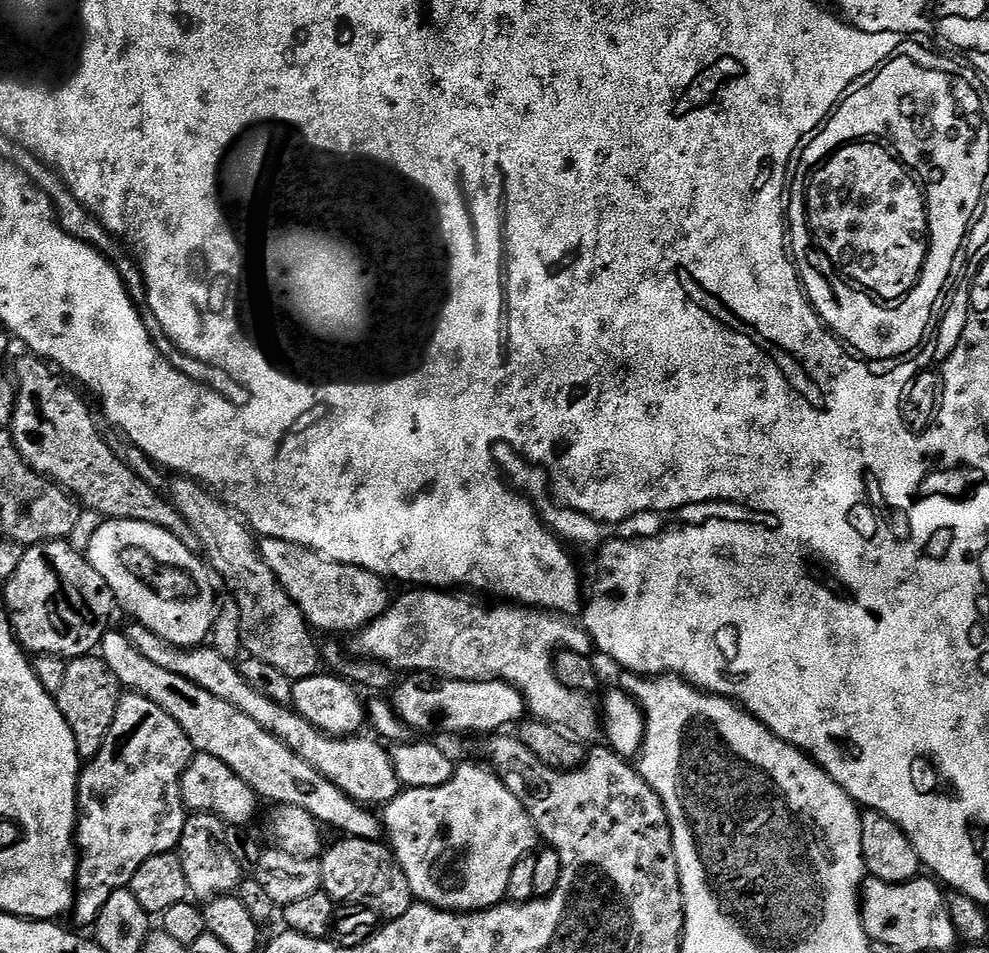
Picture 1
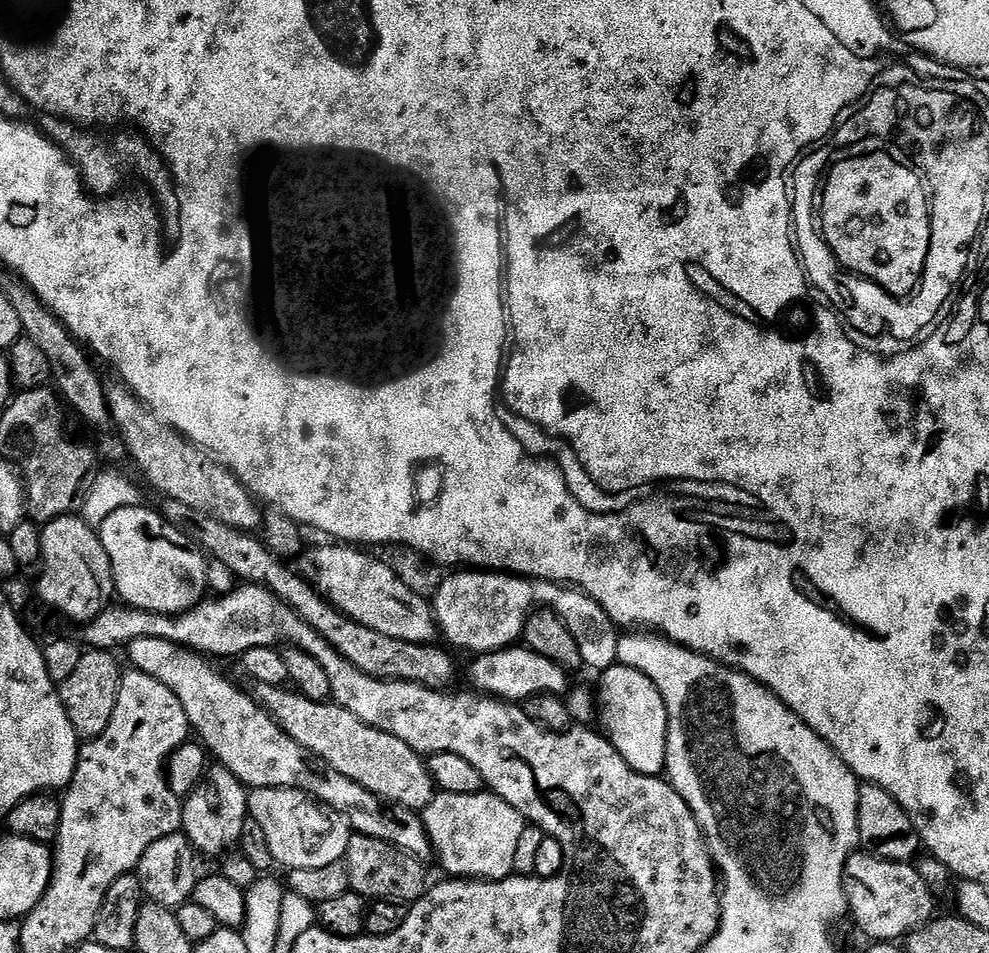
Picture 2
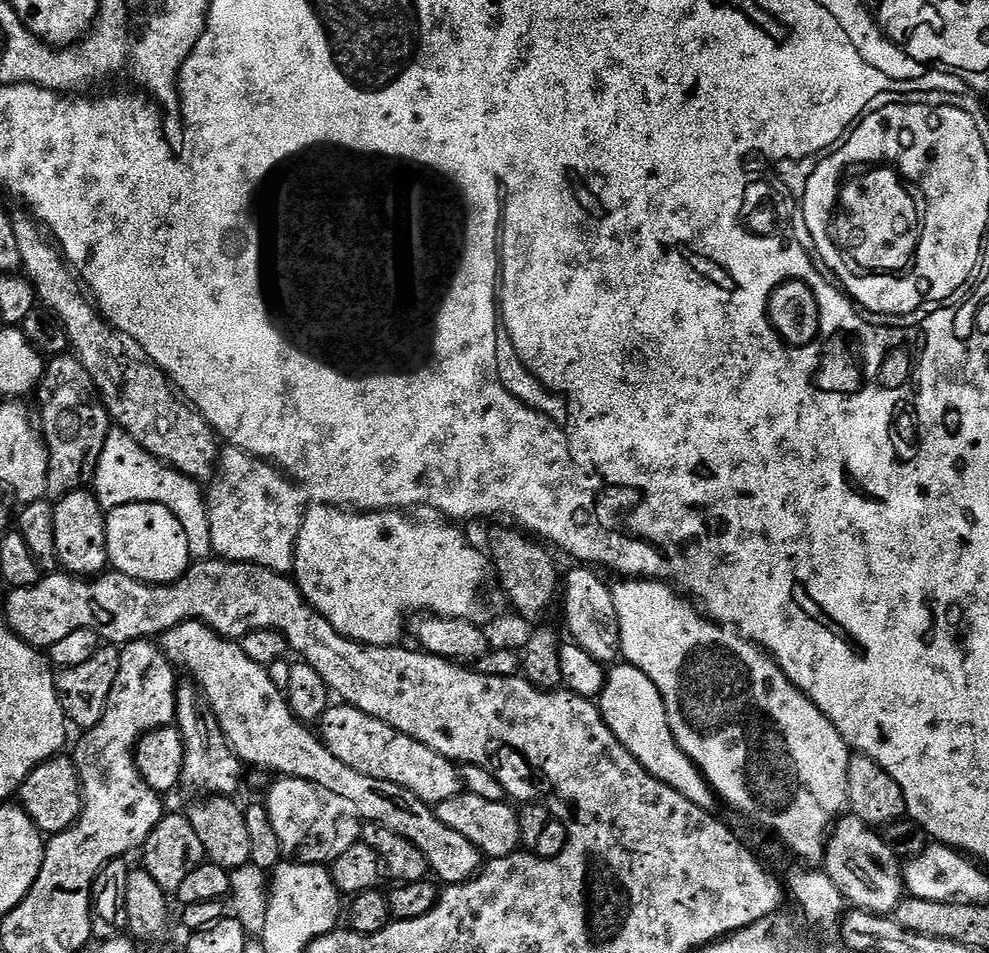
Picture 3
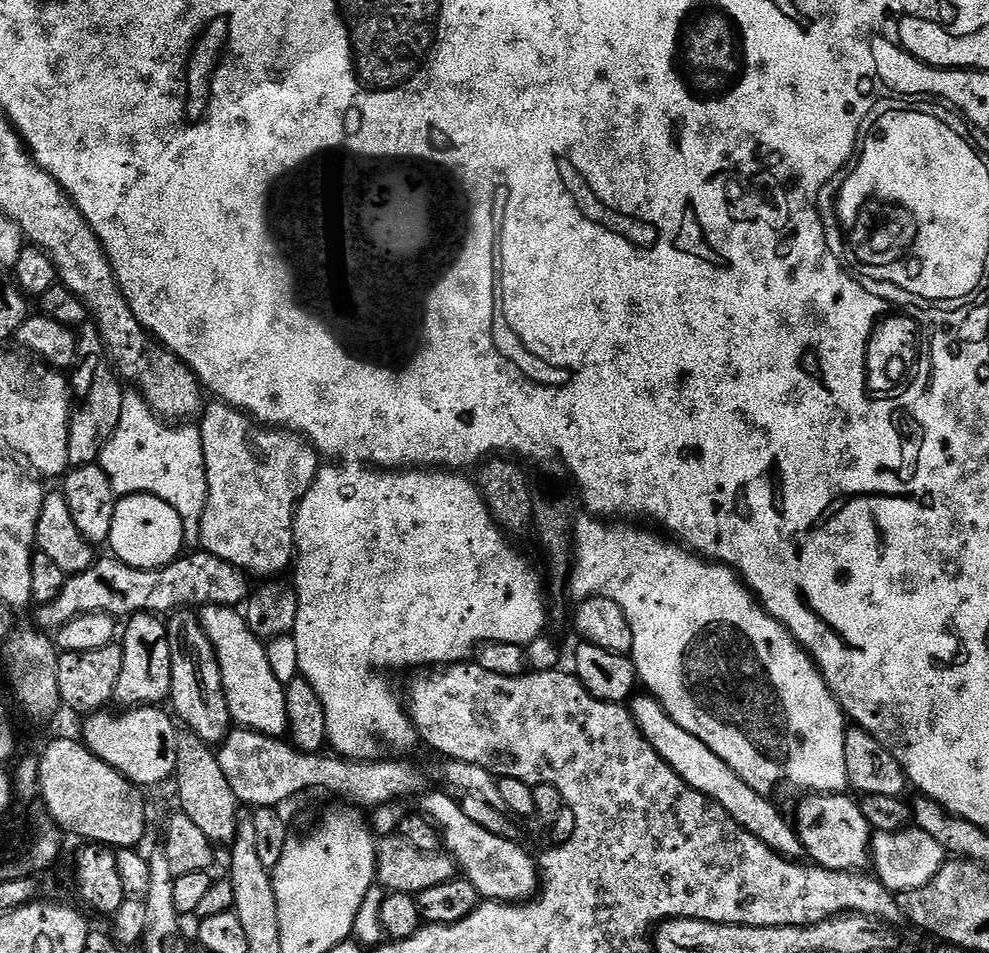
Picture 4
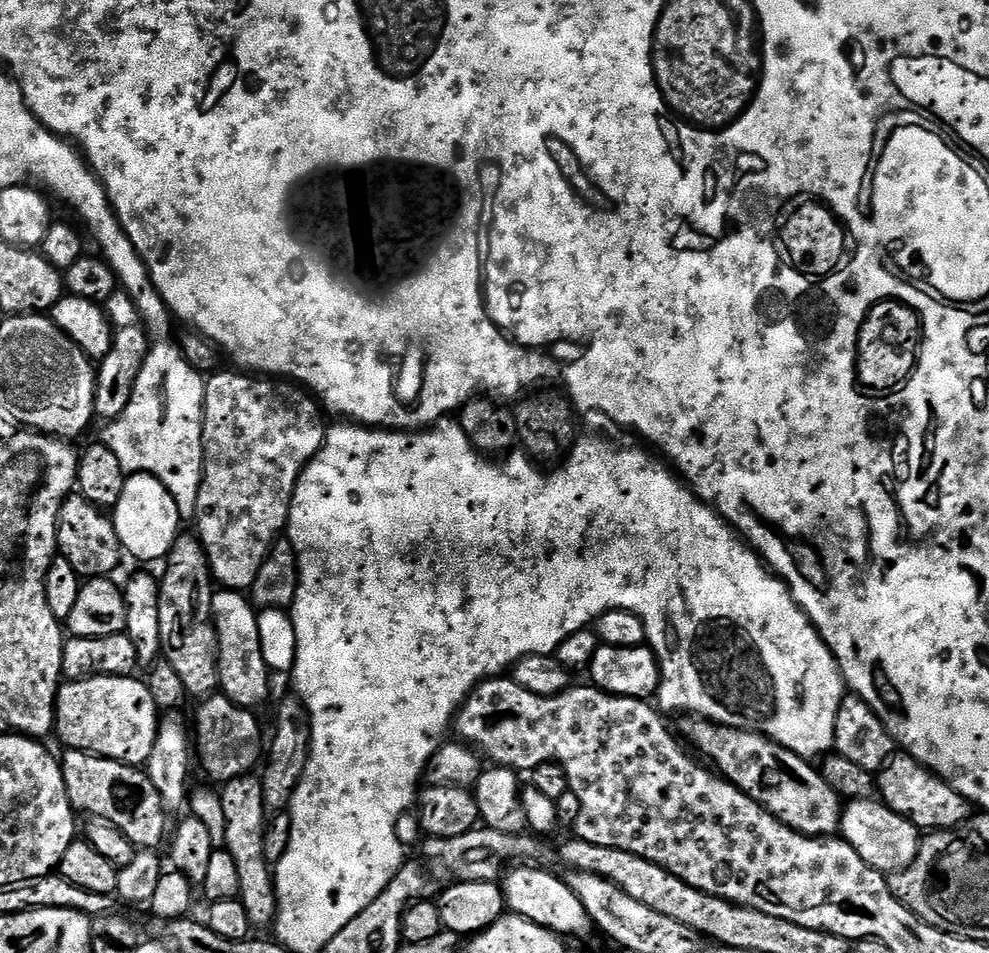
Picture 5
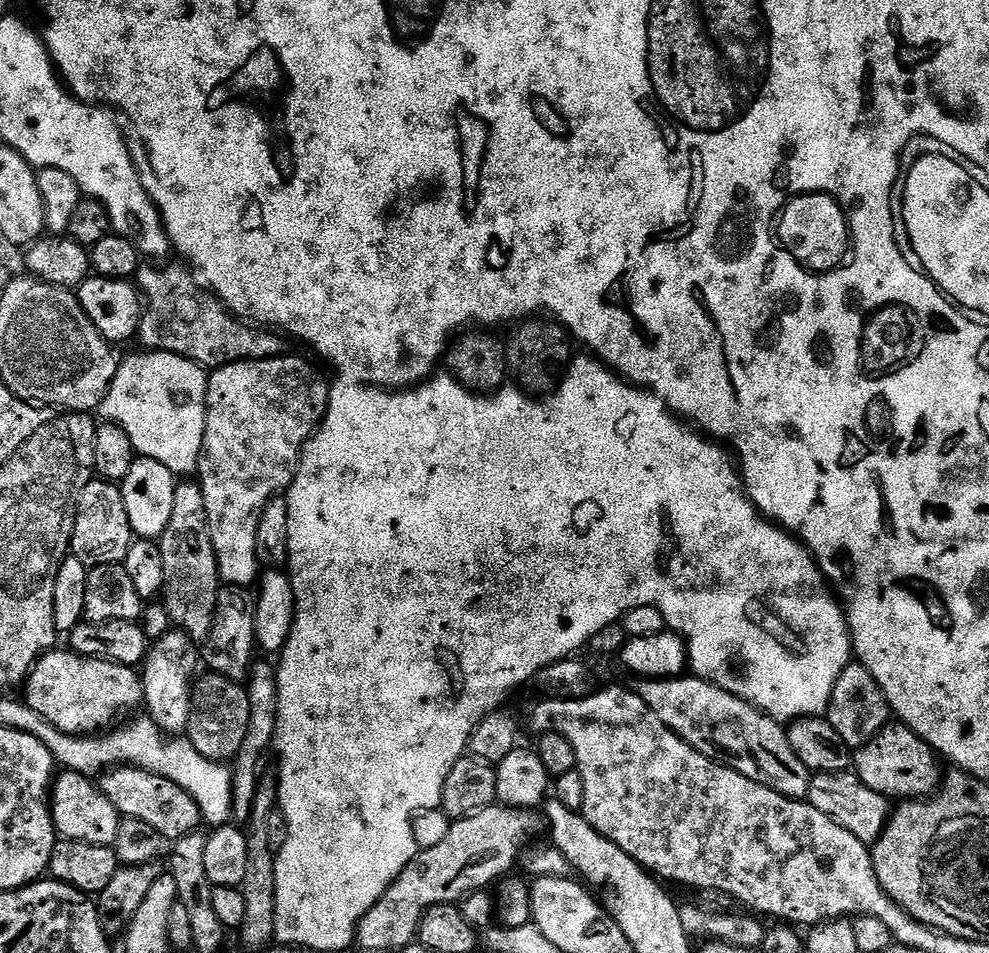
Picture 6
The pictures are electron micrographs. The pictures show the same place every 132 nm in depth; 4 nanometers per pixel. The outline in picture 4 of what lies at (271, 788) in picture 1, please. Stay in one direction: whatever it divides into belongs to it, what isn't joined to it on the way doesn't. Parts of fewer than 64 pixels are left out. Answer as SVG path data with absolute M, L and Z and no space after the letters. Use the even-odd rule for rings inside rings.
M205 604L199 609L200 624L210 642L216 645L216 660L220 663L222 686L228 709L239 727L249 728L267 736L283 737L288 730L284 685L274 678L270 658L266 658L265 641L250 630L243 611L231 604ZM425 791L419 797L419 811L427 816L437 829L442 833L442 848L453 860L456 867L462 873L463 879L468 880L478 890L478 894L488 902L527 902L537 895L538 892L538 864L532 861L532 856L520 844L515 844L515 839L499 836L482 826L461 810L455 795L447 796L444 792Z

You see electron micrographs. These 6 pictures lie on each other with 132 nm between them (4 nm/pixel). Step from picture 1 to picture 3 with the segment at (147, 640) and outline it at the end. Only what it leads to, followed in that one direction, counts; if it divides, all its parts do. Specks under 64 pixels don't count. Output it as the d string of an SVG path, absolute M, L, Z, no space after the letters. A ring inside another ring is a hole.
M345 704L331 705L320 721L320 736L336 758L367 777L395 782L422 798L424 804L441 804L465 789L463 773L455 761L430 750L424 743L394 730L388 723Z

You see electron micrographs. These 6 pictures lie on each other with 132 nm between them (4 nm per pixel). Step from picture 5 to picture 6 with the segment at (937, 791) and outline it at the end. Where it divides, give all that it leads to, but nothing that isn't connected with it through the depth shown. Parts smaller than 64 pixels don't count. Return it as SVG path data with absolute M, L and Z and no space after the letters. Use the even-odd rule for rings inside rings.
M890 722L866 746L853 753L855 775L870 790L889 800L925 799L933 795L942 783L937 761L932 747L899 722Z

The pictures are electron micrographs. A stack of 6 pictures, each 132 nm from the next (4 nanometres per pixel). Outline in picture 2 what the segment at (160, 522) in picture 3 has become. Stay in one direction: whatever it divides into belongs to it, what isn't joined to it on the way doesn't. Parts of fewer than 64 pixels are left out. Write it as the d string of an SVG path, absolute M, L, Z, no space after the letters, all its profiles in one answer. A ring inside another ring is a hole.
M145 506L123 508L106 522L99 525L100 541L112 563L112 580L116 583L115 595L120 596L125 605L147 612L157 612L163 616L179 616L188 612L201 600L205 599L209 591L208 560L170 522L165 520L159 511L151 512Z

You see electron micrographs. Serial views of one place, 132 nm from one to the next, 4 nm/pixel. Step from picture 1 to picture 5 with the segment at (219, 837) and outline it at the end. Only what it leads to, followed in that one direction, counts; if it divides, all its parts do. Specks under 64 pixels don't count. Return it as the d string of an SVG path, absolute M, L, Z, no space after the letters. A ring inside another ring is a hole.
M181 534L177 536L174 546L168 551L166 557L166 565L168 569L165 570L164 576L160 580L160 629L162 630L162 654L166 657L170 664L177 670L179 678L182 680L182 685L185 687L187 695L194 698L203 698L211 696L220 688L220 667L218 666L218 658L220 657L220 644L216 640L216 625L212 623L212 593L214 591L214 577L212 575L212 568L208 564L208 553L203 544L195 535L187 536Z

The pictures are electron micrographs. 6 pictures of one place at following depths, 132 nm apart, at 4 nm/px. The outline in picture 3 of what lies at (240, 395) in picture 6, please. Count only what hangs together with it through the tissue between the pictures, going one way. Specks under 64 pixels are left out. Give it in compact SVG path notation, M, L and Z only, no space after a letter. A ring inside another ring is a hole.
M231 446L221 451L220 462L216 465L216 475L212 477L210 487L207 489L206 499L213 553L219 559L229 562L257 564L269 568L271 572L291 573L296 563L296 539L306 511L305 489L275 464Z

